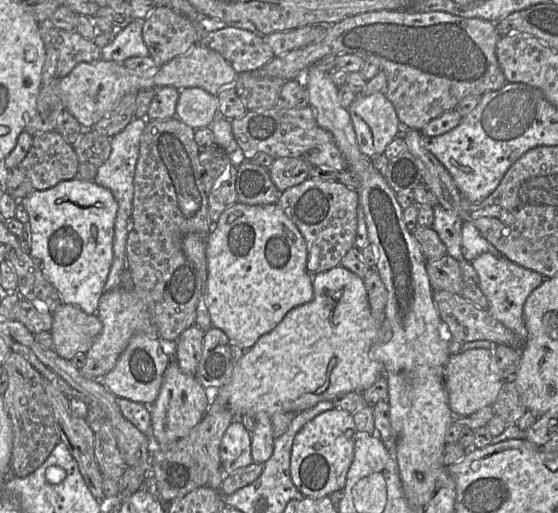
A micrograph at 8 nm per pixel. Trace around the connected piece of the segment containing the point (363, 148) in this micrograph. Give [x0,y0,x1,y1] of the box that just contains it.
[348,92,399,157]

